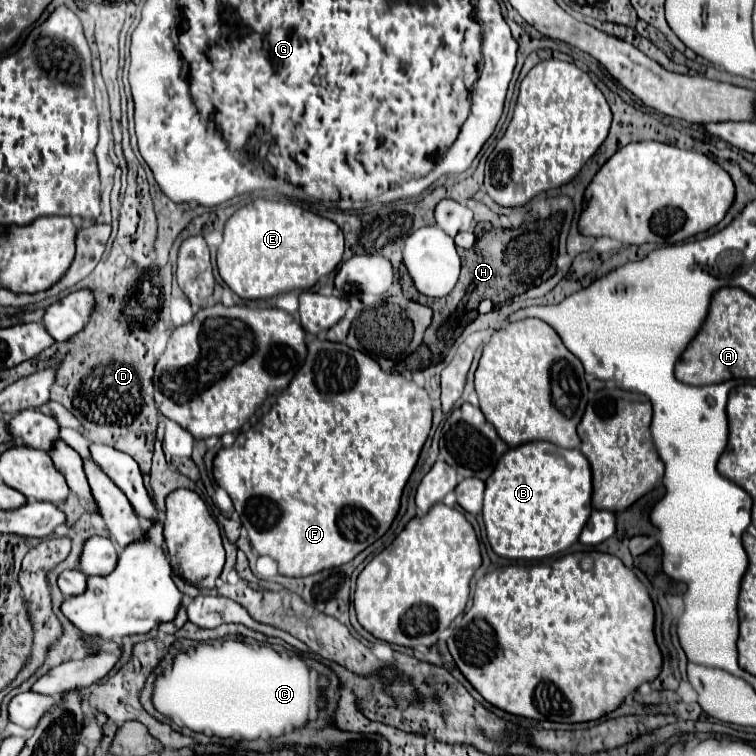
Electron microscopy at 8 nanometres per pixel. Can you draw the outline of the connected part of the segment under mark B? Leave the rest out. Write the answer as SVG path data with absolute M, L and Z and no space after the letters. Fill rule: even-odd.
M548 441L524 443L520 447L508 449L490 479L486 481L484 491L484 525L492 549L500 557L508 559L544 559L568 549L578 541L588 517L592 513L592 471L588 459L580 449L564 449Z

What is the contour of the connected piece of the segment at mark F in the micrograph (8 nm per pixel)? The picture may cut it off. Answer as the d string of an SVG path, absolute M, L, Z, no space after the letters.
M314 339L308 343L306 363L296 373L296 377L288 385L288 389L282 391L276 405L270 409L270 413L262 417L262 421L256 425L254 431L240 433L232 447L226 447L216 455L214 477L216 477L216 483L228 491L228 495L234 503L234 509L238 511L242 525L248 531L250 543L258 551L258 555L268 555L268 557L276 559L278 573L282 573L286 577L314 575L322 569L338 567L338 565L352 561L358 553L362 553L366 547L370 547L376 539L380 539L390 529L390 525L400 509L402 491L418 463L418 457L420 457L420 451L428 439L430 427L432 427L432 405L430 405L428 393L422 387L418 387L414 381L404 379L402 375L384 373L372 357L368 357L366 353L354 351L344 343Z

